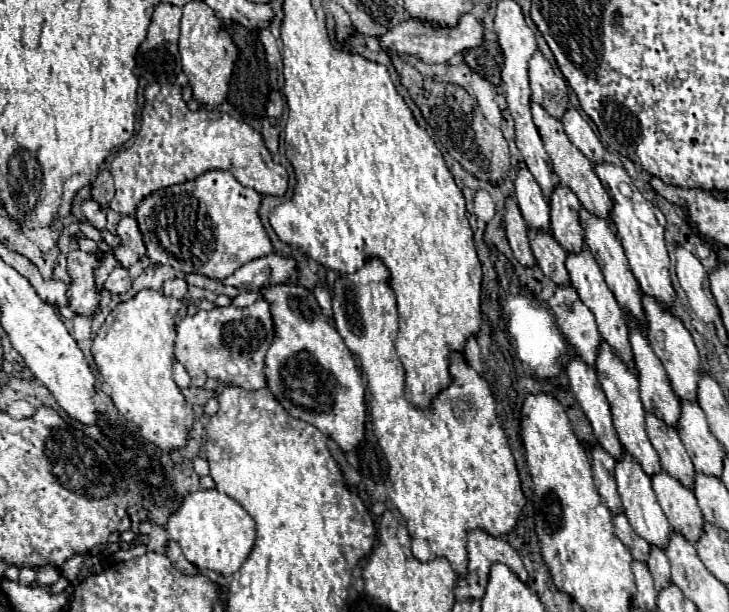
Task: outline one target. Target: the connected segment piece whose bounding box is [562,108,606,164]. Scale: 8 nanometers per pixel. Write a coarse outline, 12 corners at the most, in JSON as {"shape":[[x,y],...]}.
{"shape":[[570,108],[564,130],[592,164],[604,162],[604,146],[590,124]]}

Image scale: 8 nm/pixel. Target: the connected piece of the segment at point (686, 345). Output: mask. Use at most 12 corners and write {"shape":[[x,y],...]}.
{"shape":[[644,294],[646,338],[674,394],[696,402],[700,358],[690,332]]}

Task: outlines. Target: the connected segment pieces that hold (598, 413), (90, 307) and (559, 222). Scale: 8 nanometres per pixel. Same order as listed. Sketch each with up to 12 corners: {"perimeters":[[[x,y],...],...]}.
{"perimeters":[[[580,358],[566,366],[570,390],[598,444],[614,460],[624,448],[596,372]],[[68,254],[68,308],[92,318],[100,304],[98,254]],[[570,188],[550,198],[552,236],[570,254],[584,248],[582,204]]]}

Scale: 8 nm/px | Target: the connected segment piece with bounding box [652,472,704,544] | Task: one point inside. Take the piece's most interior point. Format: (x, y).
(679, 504)

